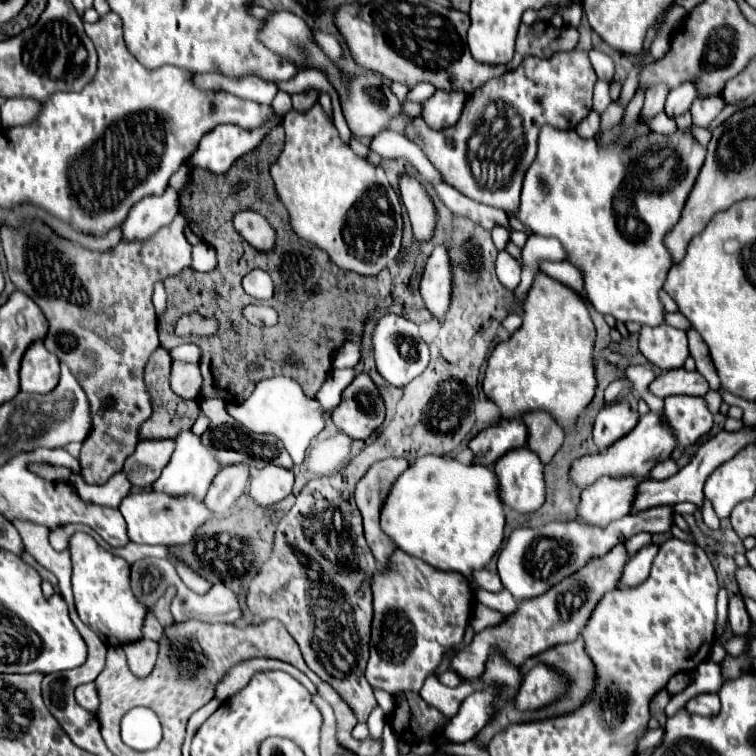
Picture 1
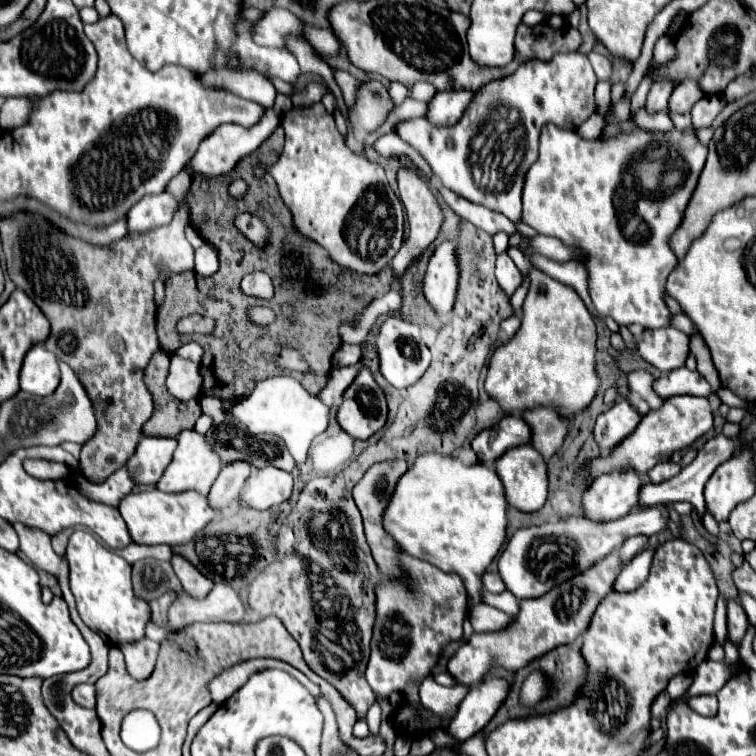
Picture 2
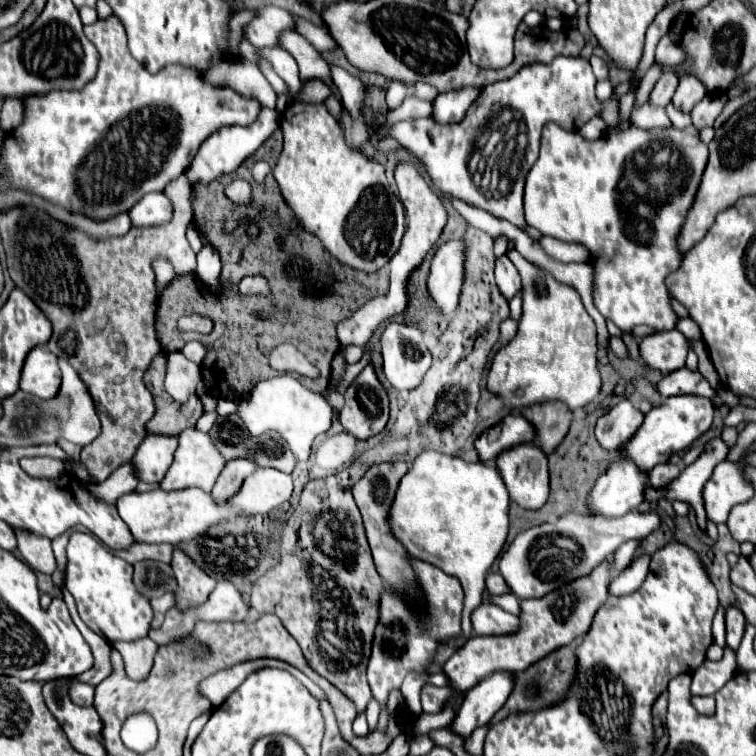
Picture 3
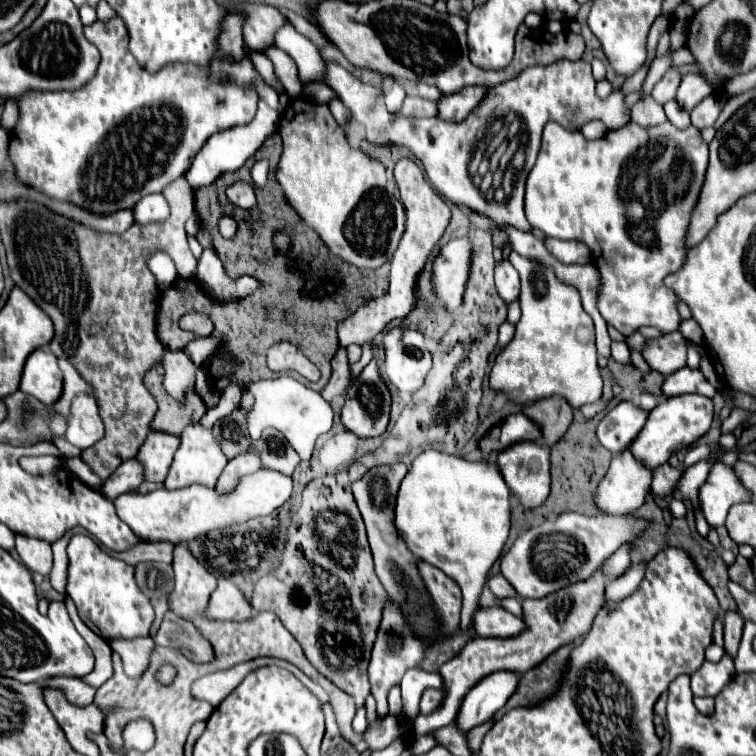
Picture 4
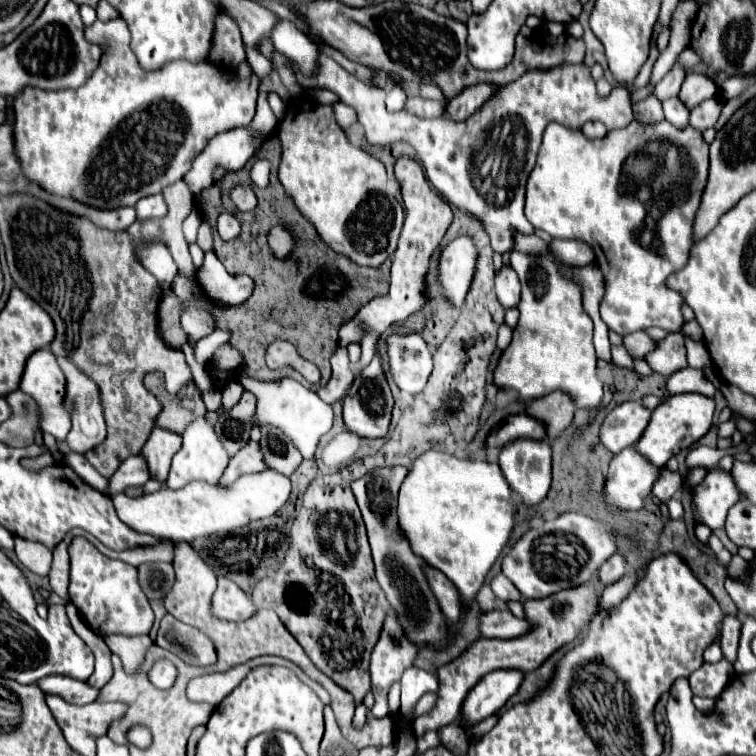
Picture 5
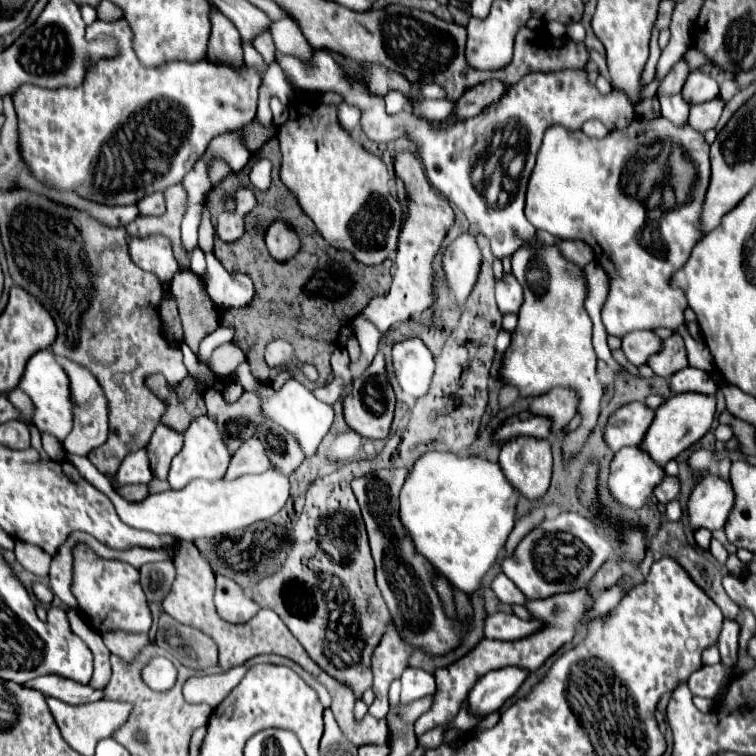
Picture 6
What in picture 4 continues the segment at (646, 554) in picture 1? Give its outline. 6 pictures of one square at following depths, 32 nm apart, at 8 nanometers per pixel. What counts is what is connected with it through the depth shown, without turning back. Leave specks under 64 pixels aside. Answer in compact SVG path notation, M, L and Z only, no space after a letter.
M646 560L638 562L634 566L630 566L622 576L608 580L608 584L606 584L606 600L610 602L610 600L622 600L622 598L630 596L640 586L640 582L644 580L646 566L648 566Z

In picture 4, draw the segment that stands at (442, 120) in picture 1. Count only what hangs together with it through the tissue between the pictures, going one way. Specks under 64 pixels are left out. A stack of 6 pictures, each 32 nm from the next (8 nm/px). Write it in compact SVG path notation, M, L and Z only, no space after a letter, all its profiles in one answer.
M468 86L460 92L454 92L452 96L440 96L438 104L438 118L440 120L452 120L460 122L468 116L468 112L478 106L482 96L486 94L486 86Z

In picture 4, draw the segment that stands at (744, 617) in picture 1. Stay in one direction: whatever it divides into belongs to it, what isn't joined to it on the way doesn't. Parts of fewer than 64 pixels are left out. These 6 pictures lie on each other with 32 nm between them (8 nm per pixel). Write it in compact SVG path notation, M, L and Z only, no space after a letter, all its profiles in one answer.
M732 610L724 614L724 650L732 656L736 656L736 650L742 638L742 628L744 628L744 620L740 612Z

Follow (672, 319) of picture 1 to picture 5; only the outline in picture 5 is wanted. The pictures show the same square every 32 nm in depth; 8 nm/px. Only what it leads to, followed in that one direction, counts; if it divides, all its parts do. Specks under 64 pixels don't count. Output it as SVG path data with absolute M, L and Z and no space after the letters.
M695 319L684 322L681 332L684 336L691 338L694 341L700 341L703 339L702 329Z

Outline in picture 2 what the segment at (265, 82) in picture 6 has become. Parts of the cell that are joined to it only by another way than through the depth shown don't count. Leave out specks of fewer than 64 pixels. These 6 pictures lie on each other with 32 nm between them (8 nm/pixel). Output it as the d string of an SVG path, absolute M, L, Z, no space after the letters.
M266 110L264 120L258 122L256 126L252 126L252 128L240 128L240 126L232 126L232 124L224 124L224 126L216 128L216 132L212 132L212 136L206 136L200 142L200 148L198 148L196 156L190 160L190 170L192 172L202 172L206 176L228 174L238 164L238 160L242 160L244 156L252 154L272 134L272 130L278 124L280 124L280 118L276 116L276 112L274 110Z

